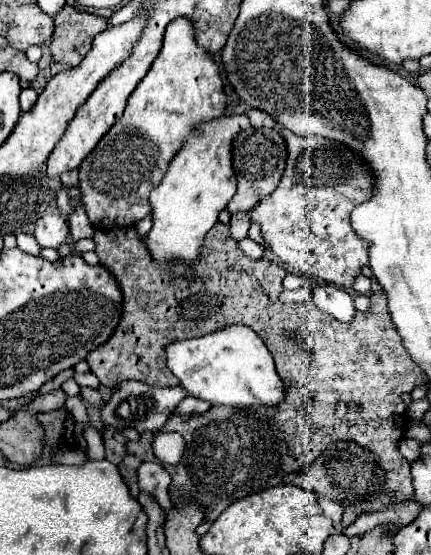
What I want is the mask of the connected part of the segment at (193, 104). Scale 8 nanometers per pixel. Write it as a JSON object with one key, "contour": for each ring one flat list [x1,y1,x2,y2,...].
{"contour":[[178,17,166,27,164,45,148,75,128,97,124,115,80,163,80,191,96,229,132,227,150,213,148,195,160,183,170,159,196,123,216,119,226,109,224,83,212,57,194,41,194,27]]}

